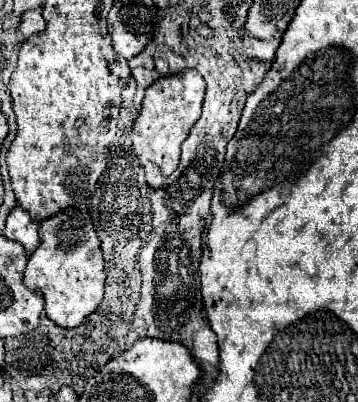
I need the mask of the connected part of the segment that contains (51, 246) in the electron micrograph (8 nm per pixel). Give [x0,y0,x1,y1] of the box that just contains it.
[23,209,105,329]

